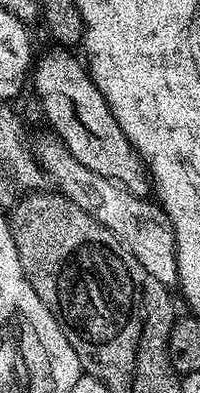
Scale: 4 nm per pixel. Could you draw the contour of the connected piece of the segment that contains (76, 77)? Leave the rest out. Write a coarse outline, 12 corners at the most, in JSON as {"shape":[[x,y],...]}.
{"shape":[[54,47],[33,62],[53,136],[88,171],[145,198],[146,164],[89,68]]}

